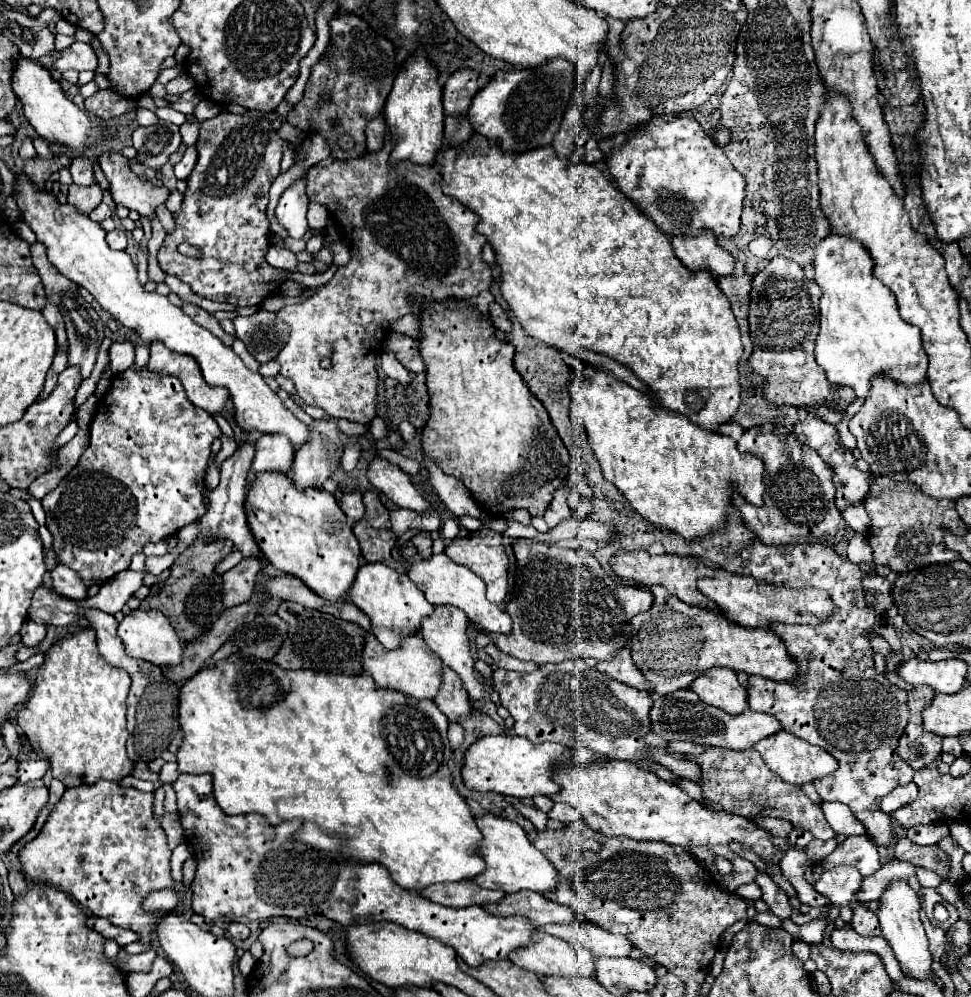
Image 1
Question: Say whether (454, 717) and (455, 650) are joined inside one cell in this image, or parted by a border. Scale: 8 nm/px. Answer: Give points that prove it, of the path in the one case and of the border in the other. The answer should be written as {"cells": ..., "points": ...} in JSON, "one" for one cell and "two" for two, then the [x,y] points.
{"cells":"two","points":[[444,666],[450,667],[461,678],[463,689],[465,689],[465,691],[467,691],[467,693],[469,694],[470,700]]}

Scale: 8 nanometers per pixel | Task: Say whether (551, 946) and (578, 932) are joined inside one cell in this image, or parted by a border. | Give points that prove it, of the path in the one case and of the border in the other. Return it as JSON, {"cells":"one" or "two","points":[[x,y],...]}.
{"cells":"two","points":[[540,930],[553,935],[553,937],[563,939],[564,942],[570,943],[572,946],[586,947],[596,958]]}

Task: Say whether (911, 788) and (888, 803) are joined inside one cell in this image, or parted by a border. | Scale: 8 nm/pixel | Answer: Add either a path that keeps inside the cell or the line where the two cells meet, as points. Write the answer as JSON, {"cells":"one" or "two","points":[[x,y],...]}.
{"cells":"one","points":[[899,794]]}

